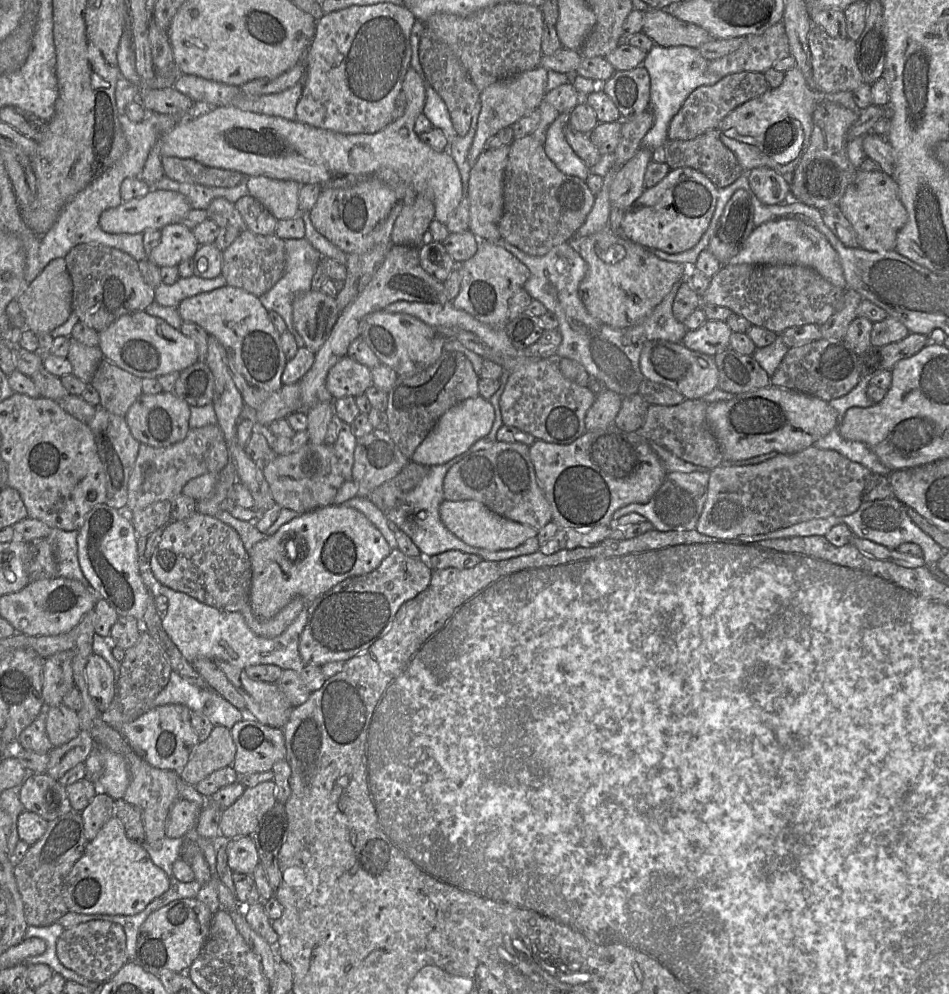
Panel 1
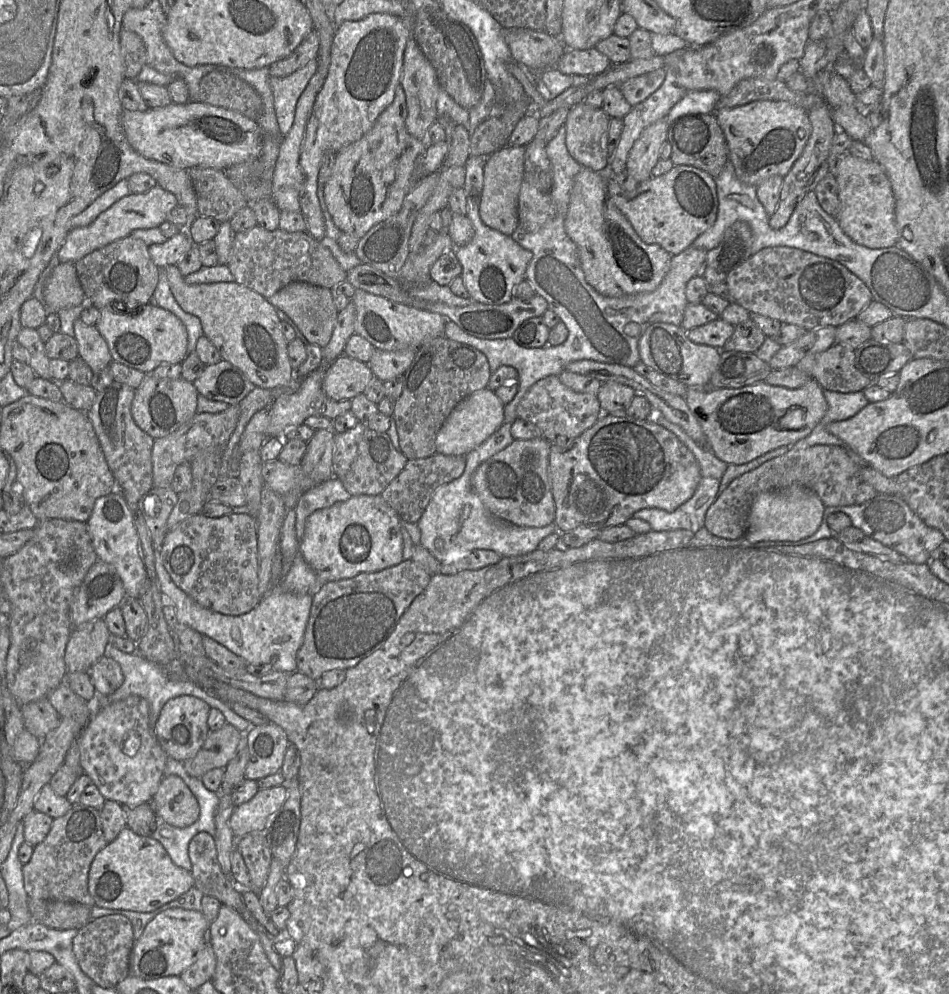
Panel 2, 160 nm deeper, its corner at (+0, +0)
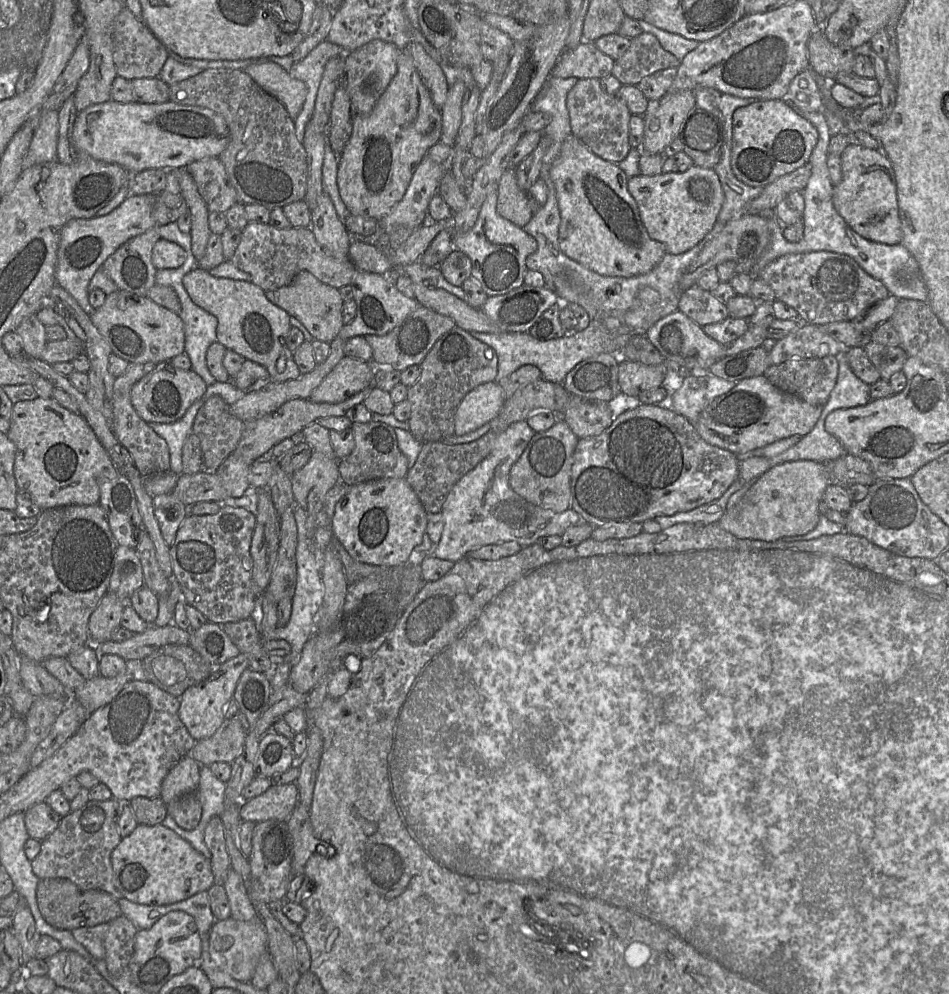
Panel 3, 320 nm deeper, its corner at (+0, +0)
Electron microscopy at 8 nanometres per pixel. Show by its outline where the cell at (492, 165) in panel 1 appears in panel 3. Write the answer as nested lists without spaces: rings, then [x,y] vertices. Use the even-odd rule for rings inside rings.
[[[515,168],[503,172],[496,193],[496,211],[501,217],[521,228],[530,221],[533,214],[527,192],[518,186]]]

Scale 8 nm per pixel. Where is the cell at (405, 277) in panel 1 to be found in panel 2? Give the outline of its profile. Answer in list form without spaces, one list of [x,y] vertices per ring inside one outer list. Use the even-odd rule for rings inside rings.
[[[321,366],[303,379],[300,379],[295,390],[277,394],[269,406],[270,422],[266,430],[266,438],[283,438],[284,433],[289,427],[303,424],[304,420],[310,416],[320,415],[334,420],[339,415],[350,410],[351,400],[333,400],[323,391],[322,380],[326,368]]]

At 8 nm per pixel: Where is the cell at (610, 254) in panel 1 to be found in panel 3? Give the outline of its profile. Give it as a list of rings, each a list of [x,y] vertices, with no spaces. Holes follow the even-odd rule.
[[[570,134],[551,166],[550,178],[555,186],[561,216],[559,248],[570,259],[600,275],[624,278],[648,273],[662,260],[666,250],[661,243],[649,237],[638,206],[628,191],[628,177],[616,163],[598,157]]]

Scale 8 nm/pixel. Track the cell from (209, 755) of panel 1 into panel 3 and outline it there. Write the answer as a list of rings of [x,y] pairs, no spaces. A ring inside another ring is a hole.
[[[237,717],[225,719],[212,736],[197,741],[187,755],[196,760],[201,766],[209,767],[214,762],[232,763],[240,755],[246,736],[247,731],[244,730]]]

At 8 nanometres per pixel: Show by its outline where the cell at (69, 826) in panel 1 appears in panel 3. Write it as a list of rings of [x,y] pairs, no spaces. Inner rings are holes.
[[[114,798],[106,801],[89,800],[80,809],[62,817],[57,828],[41,841],[40,852],[31,861],[34,874],[40,880],[63,878],[71,881],[81,889],[102,890],[112,895],[117,895],[117,891],[113,885],[111,854],[122,840],[118,831],[118,823],[125,803],[129,803],[129,801],[118,801]]]

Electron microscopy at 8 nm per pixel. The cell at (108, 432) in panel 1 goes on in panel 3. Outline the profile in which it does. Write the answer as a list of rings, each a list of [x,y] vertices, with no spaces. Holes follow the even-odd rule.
[[[154,363],[130,364],[129,367],[115,379],[113,384],[111,429],[118,442],[129,452],[140,475],[146,478],[155,473],[170,471],[170,452],[166,441],[146,423],[135,411],[130,401],[132,386],[142,377],[150,373],[156,366]]]

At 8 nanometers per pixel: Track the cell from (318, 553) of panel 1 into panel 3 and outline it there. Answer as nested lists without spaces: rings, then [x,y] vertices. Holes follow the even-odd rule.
[[[385,478],[349,487],[335,506],[331,530],[349,555],[360,562],[377,566],[396,566],[408,562],[413,549],[426,533],[427,512],[405,478]]]

